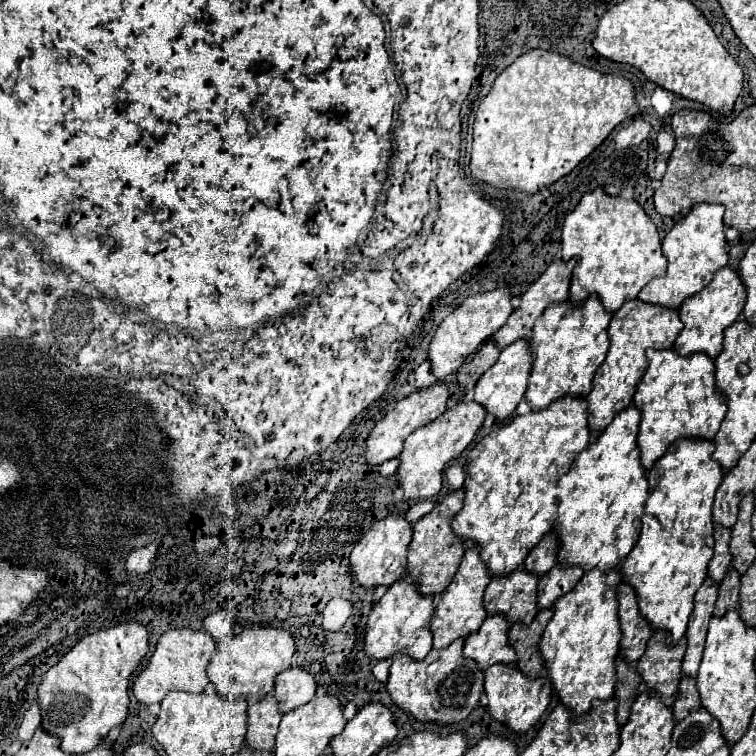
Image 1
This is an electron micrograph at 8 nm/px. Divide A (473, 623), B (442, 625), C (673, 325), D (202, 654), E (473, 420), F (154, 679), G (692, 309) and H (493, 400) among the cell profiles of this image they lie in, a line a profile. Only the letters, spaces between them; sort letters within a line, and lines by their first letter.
A B
C
D F
E
G
H

